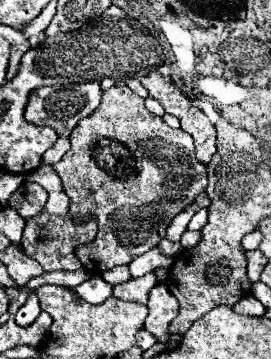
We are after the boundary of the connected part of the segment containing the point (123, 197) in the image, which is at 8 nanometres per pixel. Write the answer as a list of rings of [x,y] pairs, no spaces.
[[[156,71],[140,81],[170,115],[180,119],[184,131],[168,127],[162,117],[152,115],[144,107],[142,97],[132,93],[126,83],[118,83],[102,91],[100,107],[78,121],[76,129],[70,133],[72,147],[52,165],[70,197],[72,219],[96,219],[98,223],[96,239],[88,245],[76,247],[80,263],[92,275],[116,265],[128,265],[134,257],[154,249],[166,235],[166,227],[172,219],[188,205],[194,205],[194,199],[198,207],[210,205],[206,193],[200,191],[208,185],[204,163],[216,153],[214,125],[188,101],[180,87],[162,79]]]

